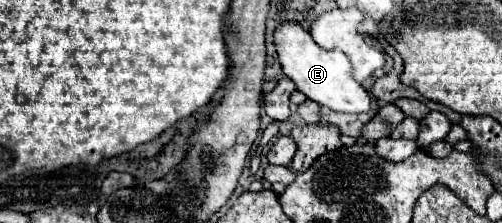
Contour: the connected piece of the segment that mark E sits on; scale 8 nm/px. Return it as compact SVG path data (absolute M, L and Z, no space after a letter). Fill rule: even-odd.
M283 21L275 29L275 49L279 55L279 63L283 69L283 75L293 79L295 89L307 95L307 99L329 107L333 111L343 113L363 113L369 111L371 99L369 93L351 77L351 63L339 49L323 49L319 47L307 29L303 29L295 21Z

